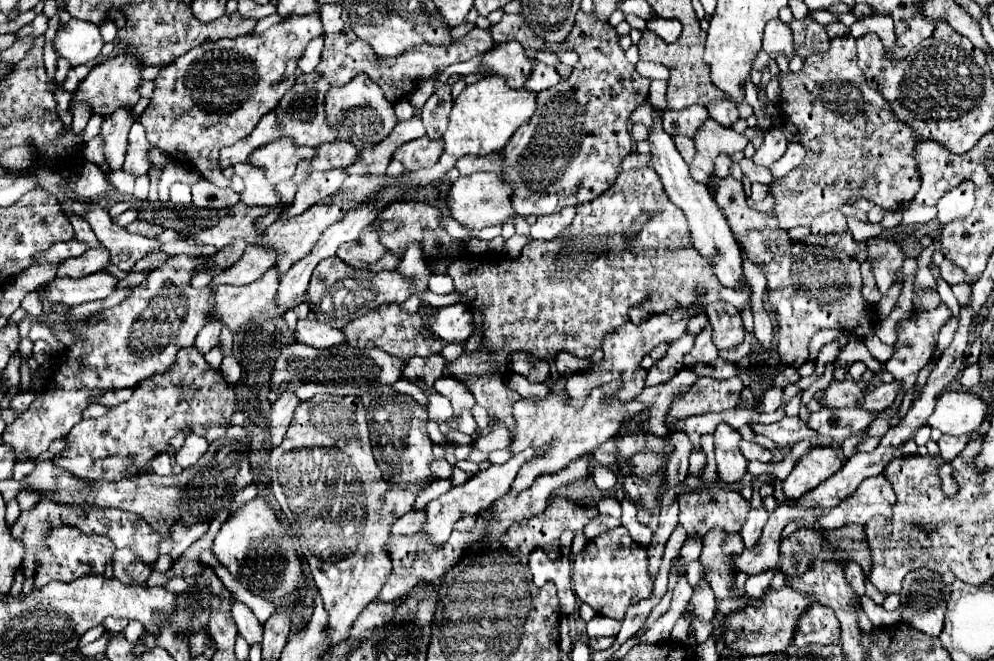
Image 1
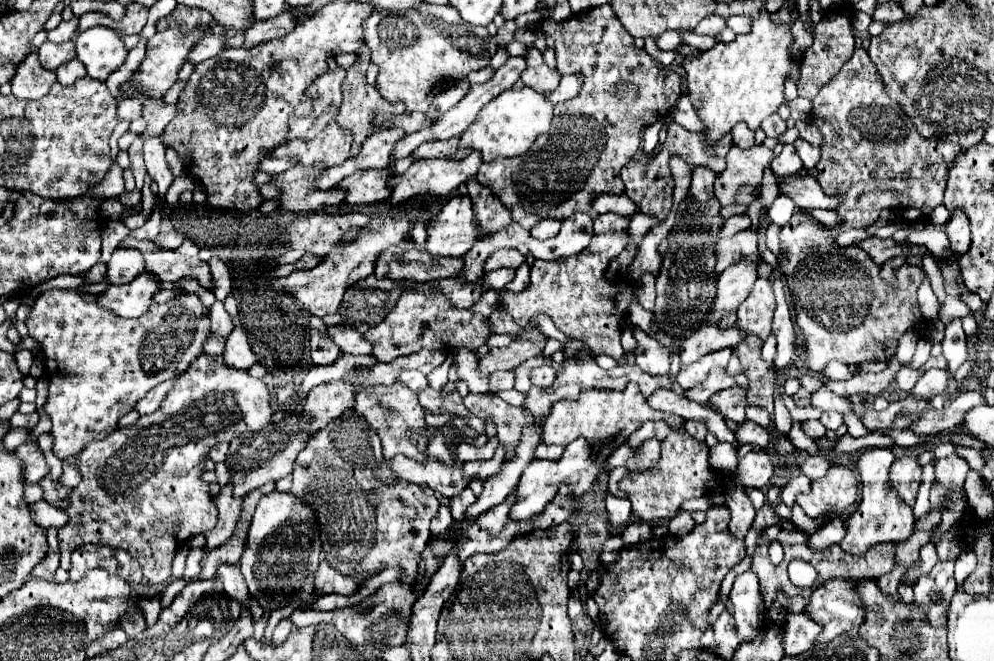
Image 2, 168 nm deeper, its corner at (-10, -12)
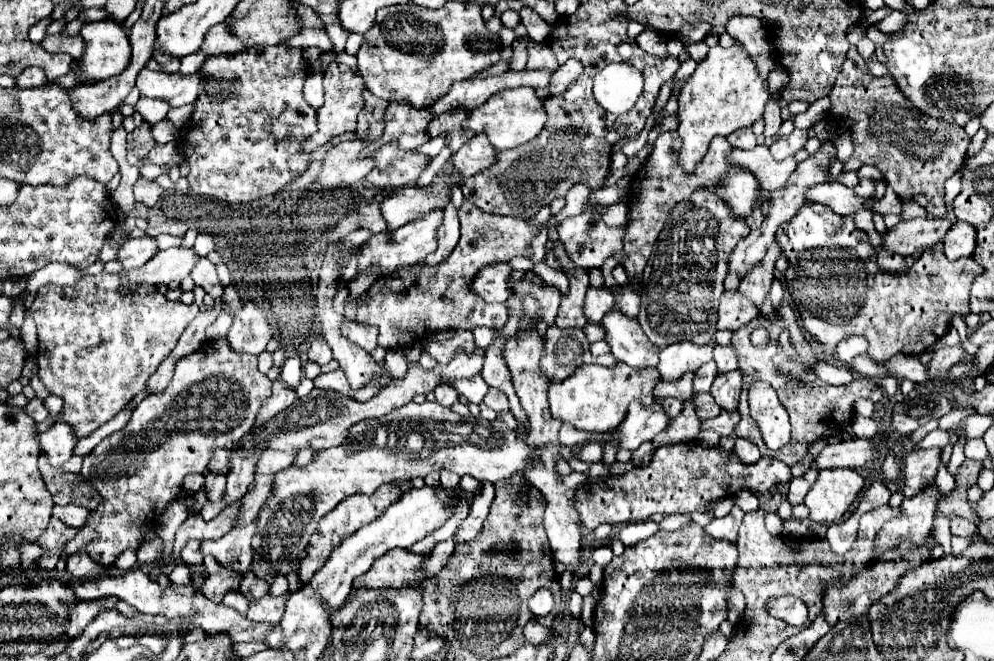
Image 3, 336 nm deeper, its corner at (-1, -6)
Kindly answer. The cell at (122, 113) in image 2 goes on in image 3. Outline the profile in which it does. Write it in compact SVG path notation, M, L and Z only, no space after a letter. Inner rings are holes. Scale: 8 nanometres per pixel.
M141 97L139 101L137 101L137 105L135 105L135 111L145 119L145 121L149 121L149 123L159 123L163 117L165 117L165 113L169 111L169 105L165 105L163 101L153 101L153 99L145 99L145 97Z

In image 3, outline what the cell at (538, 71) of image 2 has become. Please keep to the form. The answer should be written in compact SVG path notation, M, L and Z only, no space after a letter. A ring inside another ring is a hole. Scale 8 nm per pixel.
M529 43L527 45L529 51L529 61L527 61L527 69L529 71L539 71L539 69L547 69L547 71L557 71L557 59L553 55L553 51L549 49L549 45L537 45L537 43Z

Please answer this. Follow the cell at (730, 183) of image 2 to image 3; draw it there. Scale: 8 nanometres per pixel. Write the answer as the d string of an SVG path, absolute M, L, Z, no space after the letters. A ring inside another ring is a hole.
M757 145L753 151L733 149L729 153L729 165L737 169L745 167L745 171L753 173L757 183L761 183L761 191L775 191L785 185L785 181L797 167L797 161L793 157L775 161L767 145Z

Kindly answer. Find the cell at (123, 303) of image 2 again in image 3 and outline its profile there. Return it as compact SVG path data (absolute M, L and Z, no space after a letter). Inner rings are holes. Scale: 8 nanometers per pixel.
M171 247L167 251L159 251L145 267L141 269L129 269L121 271L121 293L133 295L141 283L153 283L153 287L169 285L171 281L181 281L189 275L193 265L197 263L197 255L193 249L183 247Z

